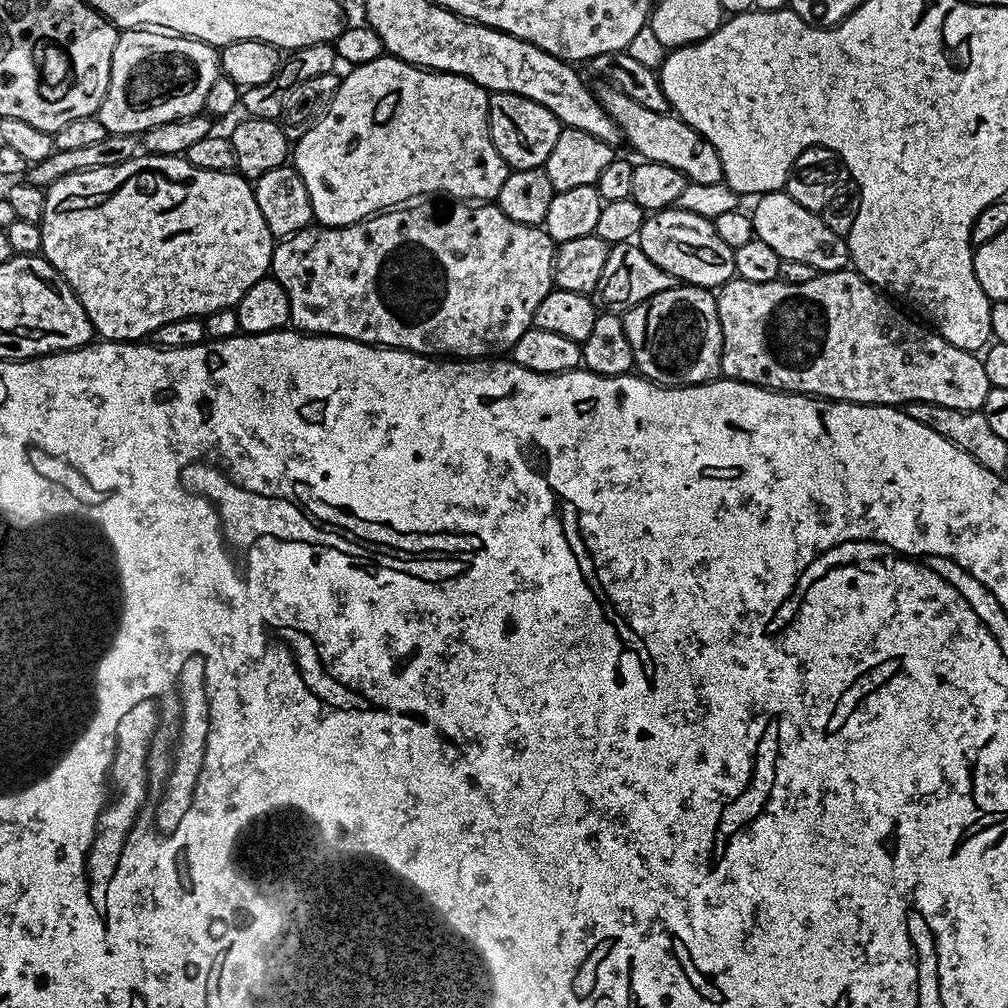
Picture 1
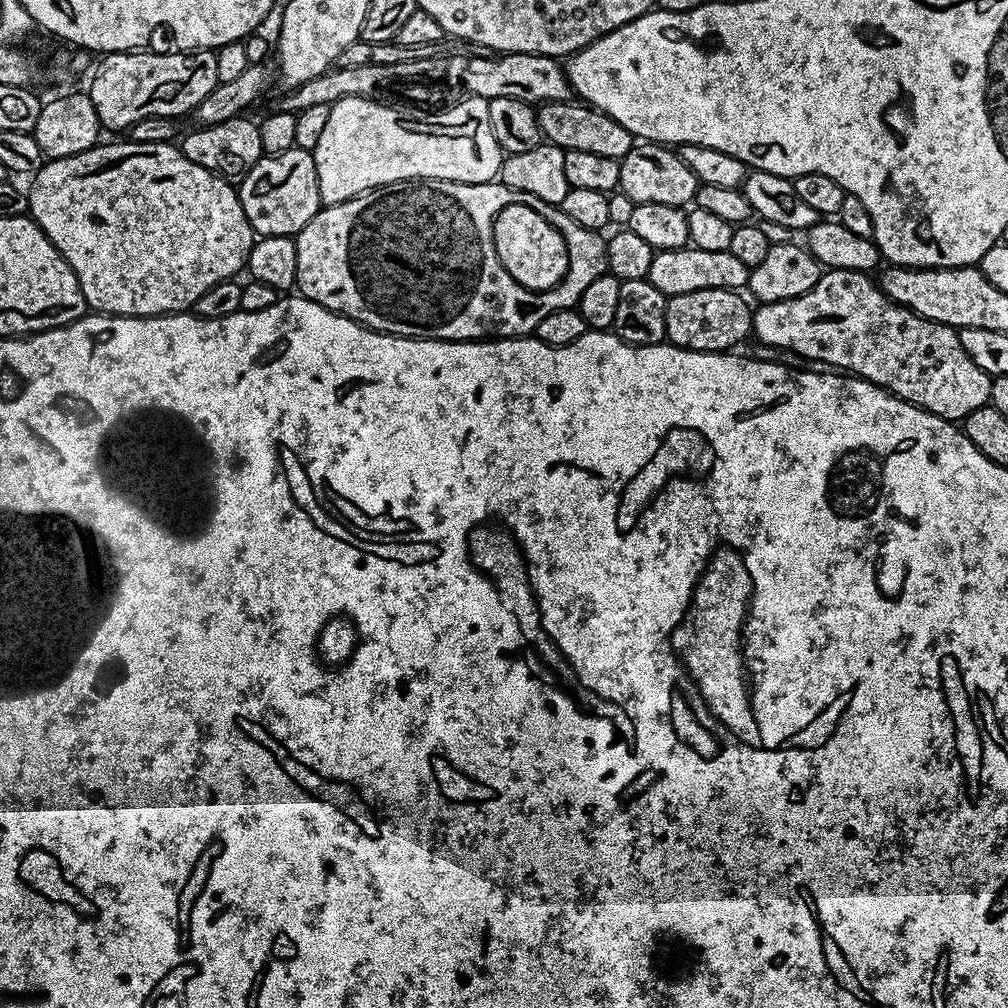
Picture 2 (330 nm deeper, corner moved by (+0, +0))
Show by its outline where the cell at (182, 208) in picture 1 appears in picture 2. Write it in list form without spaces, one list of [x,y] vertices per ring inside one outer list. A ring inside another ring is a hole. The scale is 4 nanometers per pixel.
[[[97,143],[95,148],[82,154],[74,154],[70,158],[48,160],[39,172],[31,177],[32,188],[27,189],[28,212],[37,226],[44,231],[46,238],[62,254],[62,258],[74,270],[78,278],[78,286],[82,286],[84,300],[89,309],[109,316],[171,316],[184,314],[195,309],[198,298],[210,290],[210,286],[218,286],[218,282],[233,279],[236,271],[243,269],[248,263],[248,255],[254,243],[254,233],[246,214],[242,210],[237,189],[232,188],[227,179],[216,173],[190,162],[175,143],[167,144],[104,144]]]

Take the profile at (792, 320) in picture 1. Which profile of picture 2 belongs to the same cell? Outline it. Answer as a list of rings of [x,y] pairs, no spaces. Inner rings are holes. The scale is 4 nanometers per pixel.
[[[830,268],[820,275],[818,282],[814,287],[810,290],[806,290],[806,294],[802,294],[798,298],[783,300],[782,302],[760,304],[752,313],[752,332],[756,339],[760,340],[762,343],[768,343],[770,346],[786,347],[788,350],[805,355],[806,358],[818,358],[825,362],[832,362],[835,365],[842,366],[845,373],[851,374],[862,380],[868,380],[871,384],[877,384],[880,388],[884,389],[885,392],[900,397],[900,399],[908,404],[915,404],[917,408],[924,408],[930,414],[942,417],[943,420],[963,422],[970,413],[985,407],[992,399],[993,377],[987,376],[981,368],[974,366],[974,362],[968,357],[966,350],[962,350],[959,331],[951,328],[949,324],[934,322],[930,318],[922,318],[918,313],[911,312],[909,308],[904,308],[901,304],[894,303],[894,301],[880,288],[879,283],[866,272]]]

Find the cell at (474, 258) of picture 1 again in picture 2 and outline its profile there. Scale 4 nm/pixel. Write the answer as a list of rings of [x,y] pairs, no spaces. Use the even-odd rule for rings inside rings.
[[[400,180],[341,204],[321,207],[294,239],[298,250],[296,288],[299,295],[374,332],[413,336],[416,340],[527,337],[535,333],[538,322],[542,322],[546,314],[576,308],[586,286],[590,286],[594,278],[605,275],[608,267],[606,240],[600,232],[578,226],[578,222],[566,218],[557,205],[542,202],[542,198],[534,198],[534,194],[510,190],[499,182],[459,184],[453,180]],[[520,200],[544,212],[552,224],[560,224],[572,250],[572,272],[560,290],[546,296],[530,296],[524,292],[522,280],[504,274],[494,256],[494,241],[498,235],[496,218],[506,218],[506,210],[518,208]]]

